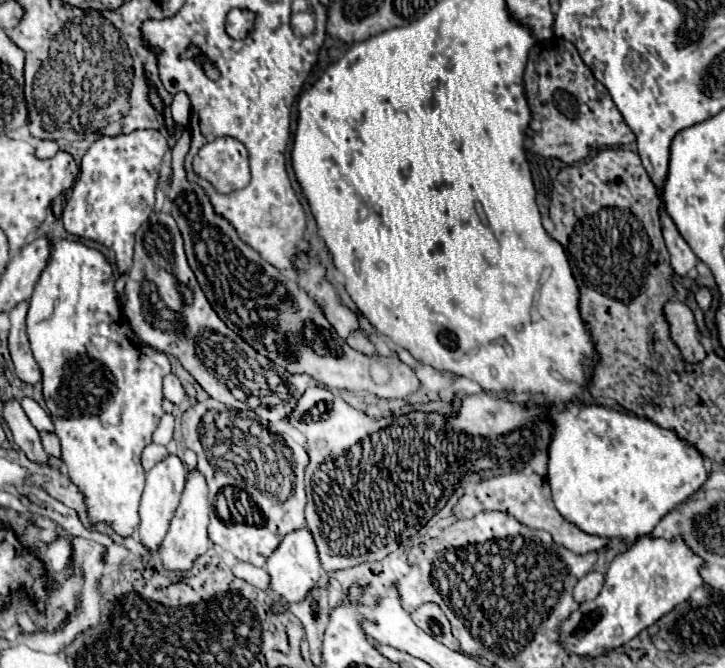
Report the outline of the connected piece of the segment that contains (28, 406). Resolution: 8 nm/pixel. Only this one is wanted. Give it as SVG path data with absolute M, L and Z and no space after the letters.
M22 398L22 408L24 412L28 414L30 422L36 426L38 432L54 432L54 424L52 424L52 418L48 416L46 410L42 410L32 398Z

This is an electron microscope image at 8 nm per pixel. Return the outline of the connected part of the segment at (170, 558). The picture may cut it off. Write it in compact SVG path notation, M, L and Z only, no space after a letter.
M198 470L190 472L188 480L186 480L184 494L182 494L182 500L180 500L180 506L178 506L178 510L176 510L172 522L170 522L170 532L166 534L166 538L162 542L160 558L162 558L164 570L168 570L168 572L188 572L188 570L192 570L194 562L208 550L206 526L208 526L210 504L206 500L206 494L208 494L208 486L206 486L206 480L202 478L202 474Z

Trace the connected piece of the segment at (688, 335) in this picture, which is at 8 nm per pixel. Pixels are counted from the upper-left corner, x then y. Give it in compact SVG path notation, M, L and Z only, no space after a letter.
M670 300L664 304L664 318L668 320L672 342L680 348L682 360L690 362L690 364L698 364L700 354L704 360L706 352L704 352L702 344L698 342L694 314L690 312L690 308L678 300Z

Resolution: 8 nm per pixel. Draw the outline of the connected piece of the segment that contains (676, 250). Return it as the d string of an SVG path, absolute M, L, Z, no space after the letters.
M660 204L660 222L662 222L662 234L664 234L664 242L666 248L670 252L670 266L674 270L676 276L686 276L694 264L696 264L696 256L690 250L690 246L686 244L686 240L680 236L674 220L668 216L664 204Z

